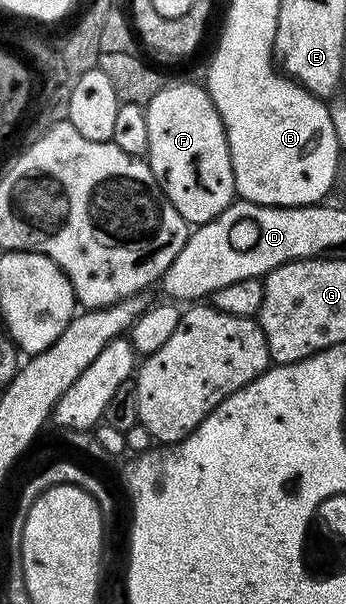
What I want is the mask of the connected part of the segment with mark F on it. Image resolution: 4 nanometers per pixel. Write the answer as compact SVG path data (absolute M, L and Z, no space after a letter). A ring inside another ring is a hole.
M172 83L144 107L150 141L146 162L162 193L190 225L208 223L237 198L224 126L207 90L196 83Z

